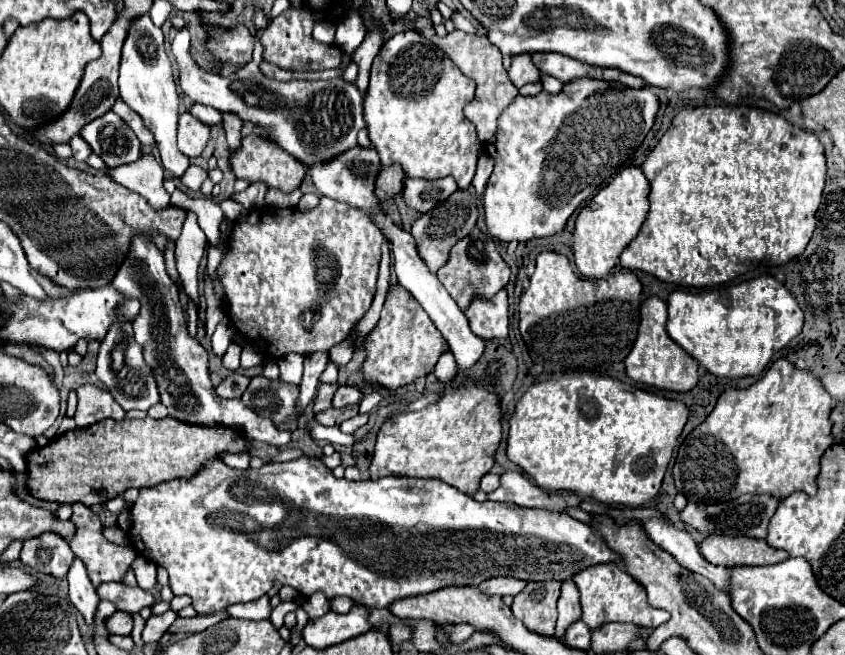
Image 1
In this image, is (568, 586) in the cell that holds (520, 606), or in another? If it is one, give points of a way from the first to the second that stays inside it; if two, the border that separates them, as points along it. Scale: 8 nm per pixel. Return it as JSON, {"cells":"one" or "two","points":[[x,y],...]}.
{"cells":"two","points":[[555,636],[556,618],[558,618],[557,603],[561,594],[562,582]]}

